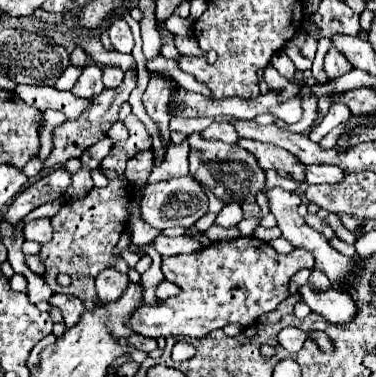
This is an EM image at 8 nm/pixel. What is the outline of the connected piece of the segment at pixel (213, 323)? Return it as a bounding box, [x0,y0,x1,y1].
[128,237,314,339]

